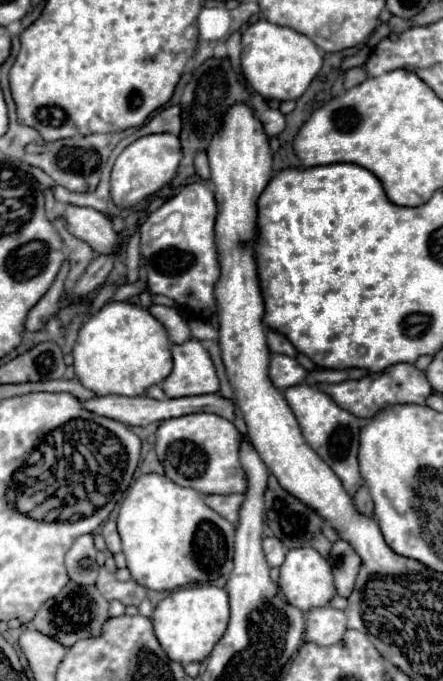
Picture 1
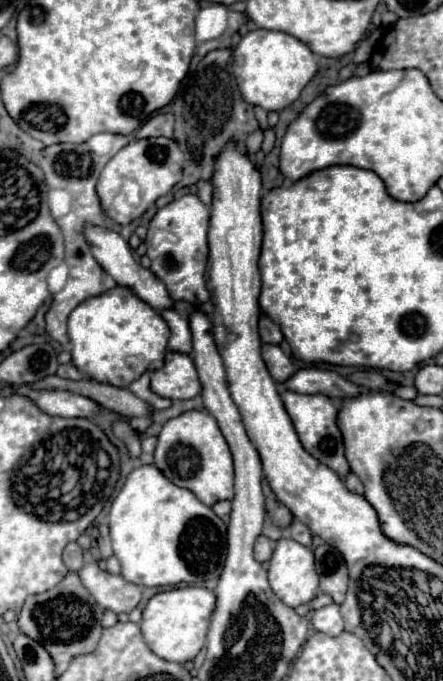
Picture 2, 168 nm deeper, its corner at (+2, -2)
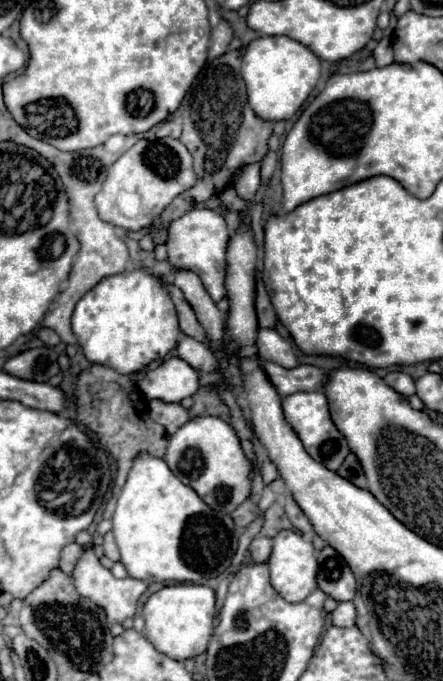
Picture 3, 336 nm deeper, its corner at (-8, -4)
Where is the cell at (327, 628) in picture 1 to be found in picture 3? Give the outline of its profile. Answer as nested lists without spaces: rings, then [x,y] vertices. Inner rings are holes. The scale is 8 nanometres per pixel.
[[[340,602],[338,608],[332,612],[332,624],[348,628],[356,622],[356,608],[352,602]]]

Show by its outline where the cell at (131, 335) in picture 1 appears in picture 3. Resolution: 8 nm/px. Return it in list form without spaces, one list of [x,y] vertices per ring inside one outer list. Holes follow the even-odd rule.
[[[134,268],[130,272],[120,272],[116,276],[106,276],[92,288],[92,292],[86,292],[72,314],[72,330],[84,350],[84,356],[90,362],[98,362],[110,368],[116,368],[118,372],[134,372],[142,366],[148,366],[154,360],[162,360],[178,342],[180,328],[178,328],[178,316],[176,308],[172,304],[168,286],[162,282],[160,276],[146,272],[144,268]]]

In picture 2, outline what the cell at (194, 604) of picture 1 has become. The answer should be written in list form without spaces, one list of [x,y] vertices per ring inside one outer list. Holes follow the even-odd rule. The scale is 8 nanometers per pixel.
[[[198,586],[176,588],[176,590],[168,590],[152,596],[144,608],[142,622],[140,622],[142,636],[150,646],[150,650],[156,656],[170,662],[184,664],[188,660],[194,660],[196,654],[206,644],[214,602],[216,602],[216,594],[208,588],[198,588]]]

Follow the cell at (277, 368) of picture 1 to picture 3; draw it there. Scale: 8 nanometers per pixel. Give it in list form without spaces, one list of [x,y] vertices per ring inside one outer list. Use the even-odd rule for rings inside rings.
[[[258,328],[256,332],[258,356],[270,362],[276,362],[284,368],[296,368],[298,360],[292,350],[292,344],[284,340],[274,328]]]

